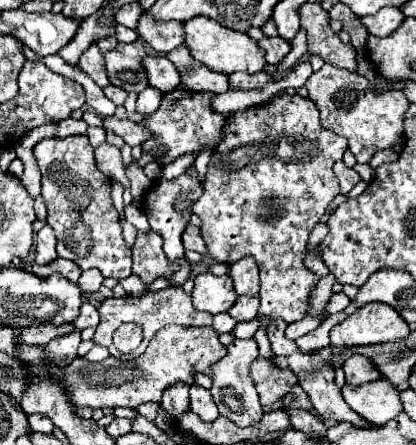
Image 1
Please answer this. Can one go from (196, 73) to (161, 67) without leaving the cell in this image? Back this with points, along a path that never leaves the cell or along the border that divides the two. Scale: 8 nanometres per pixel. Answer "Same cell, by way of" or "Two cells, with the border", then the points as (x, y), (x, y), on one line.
Two cells, with the border (166, 55), (166, 58), (168, 58), (168, 60), (170, 60), (170, 62), (174, 64), (176, 70), (178, 70), (178, 72), (181, 74), (181, 87)

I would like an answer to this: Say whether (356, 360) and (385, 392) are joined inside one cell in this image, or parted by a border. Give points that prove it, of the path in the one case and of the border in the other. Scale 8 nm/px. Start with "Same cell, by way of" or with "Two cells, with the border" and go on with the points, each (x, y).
Two cells, with the border (346, 384), (352, 386), (362, 386), (362, 384), (367, 384), (368, 382), (375, 382), (376, 380), (381, 380), (383, 377)

